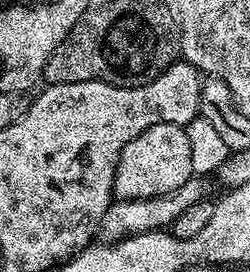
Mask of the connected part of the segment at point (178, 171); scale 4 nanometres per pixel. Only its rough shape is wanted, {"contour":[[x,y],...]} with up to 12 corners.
{"contour":[[180,125],[147,127],[119,155],[113,196],[151,199],[194,176]]}

